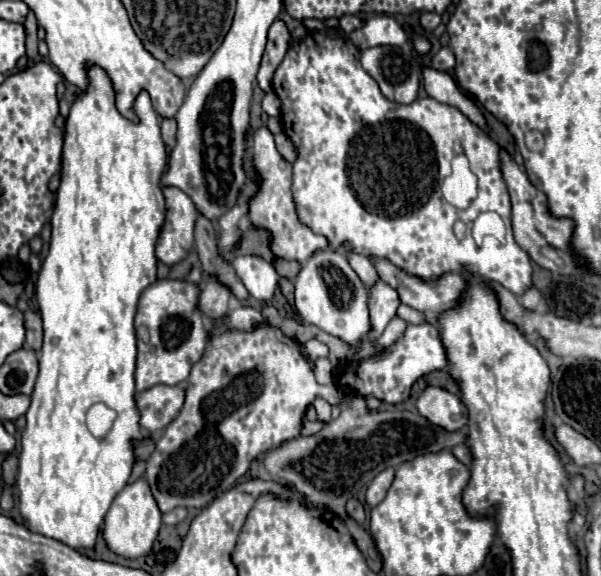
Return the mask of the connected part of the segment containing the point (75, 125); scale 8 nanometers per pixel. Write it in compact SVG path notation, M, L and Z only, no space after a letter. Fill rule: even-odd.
M86 66L86 76L88 76L88 88L84 92L80 92L76 96L76 100L70 106L70 114L66 118L66 134L64 134L64 148L62 148L62 170L60 170L60 186L56 190L56 206L54 206L54 214L52 214L52 238L50 238L50 250L48 256L42 264L38 282L36 282L36 302L38 302L38 310L42 316L42 326L44 326L44 342L42 348L38 352L38 362L40 362L40 374L32 392L32 404L26 412L26 428L22 432L22 454L20 454L20 470L18 470L18 478L16 478L16 486L18 486L18 500L20 500L20 514L26 518L28 528L32 528L34 532L40 532L44 536L56 538L76 550L84 550L84 548L92 548L102 524L104 524L104 516L114 500L114 496L126 486L132 466L134 466L134 446L132 440L142 438L142 430L138 426L140 414L134 402L134 368L136 368L136 330L134 330L134 316L136 316L136 308L138 308L138 300L140 294L156 282L156 240L160 234L160 228L164 224L164 196L162 196L162 186L160 186L160 178L162 172L166 168L166 146L160 138L160 122L158 122L158 114L150 102L148 92L140 92L132 104L134 114L138 118L138 122L132 122L128 118L124 118L118 110L116 110L116 94L114 94L114 86L110 76L100 68L100 66ZM96 402L104 402L110 408L114 408L118 412L118 418L112 426L112 430L108 432L108 436L104 440L96 440L90 430L86 428L86 412L92 404Z

